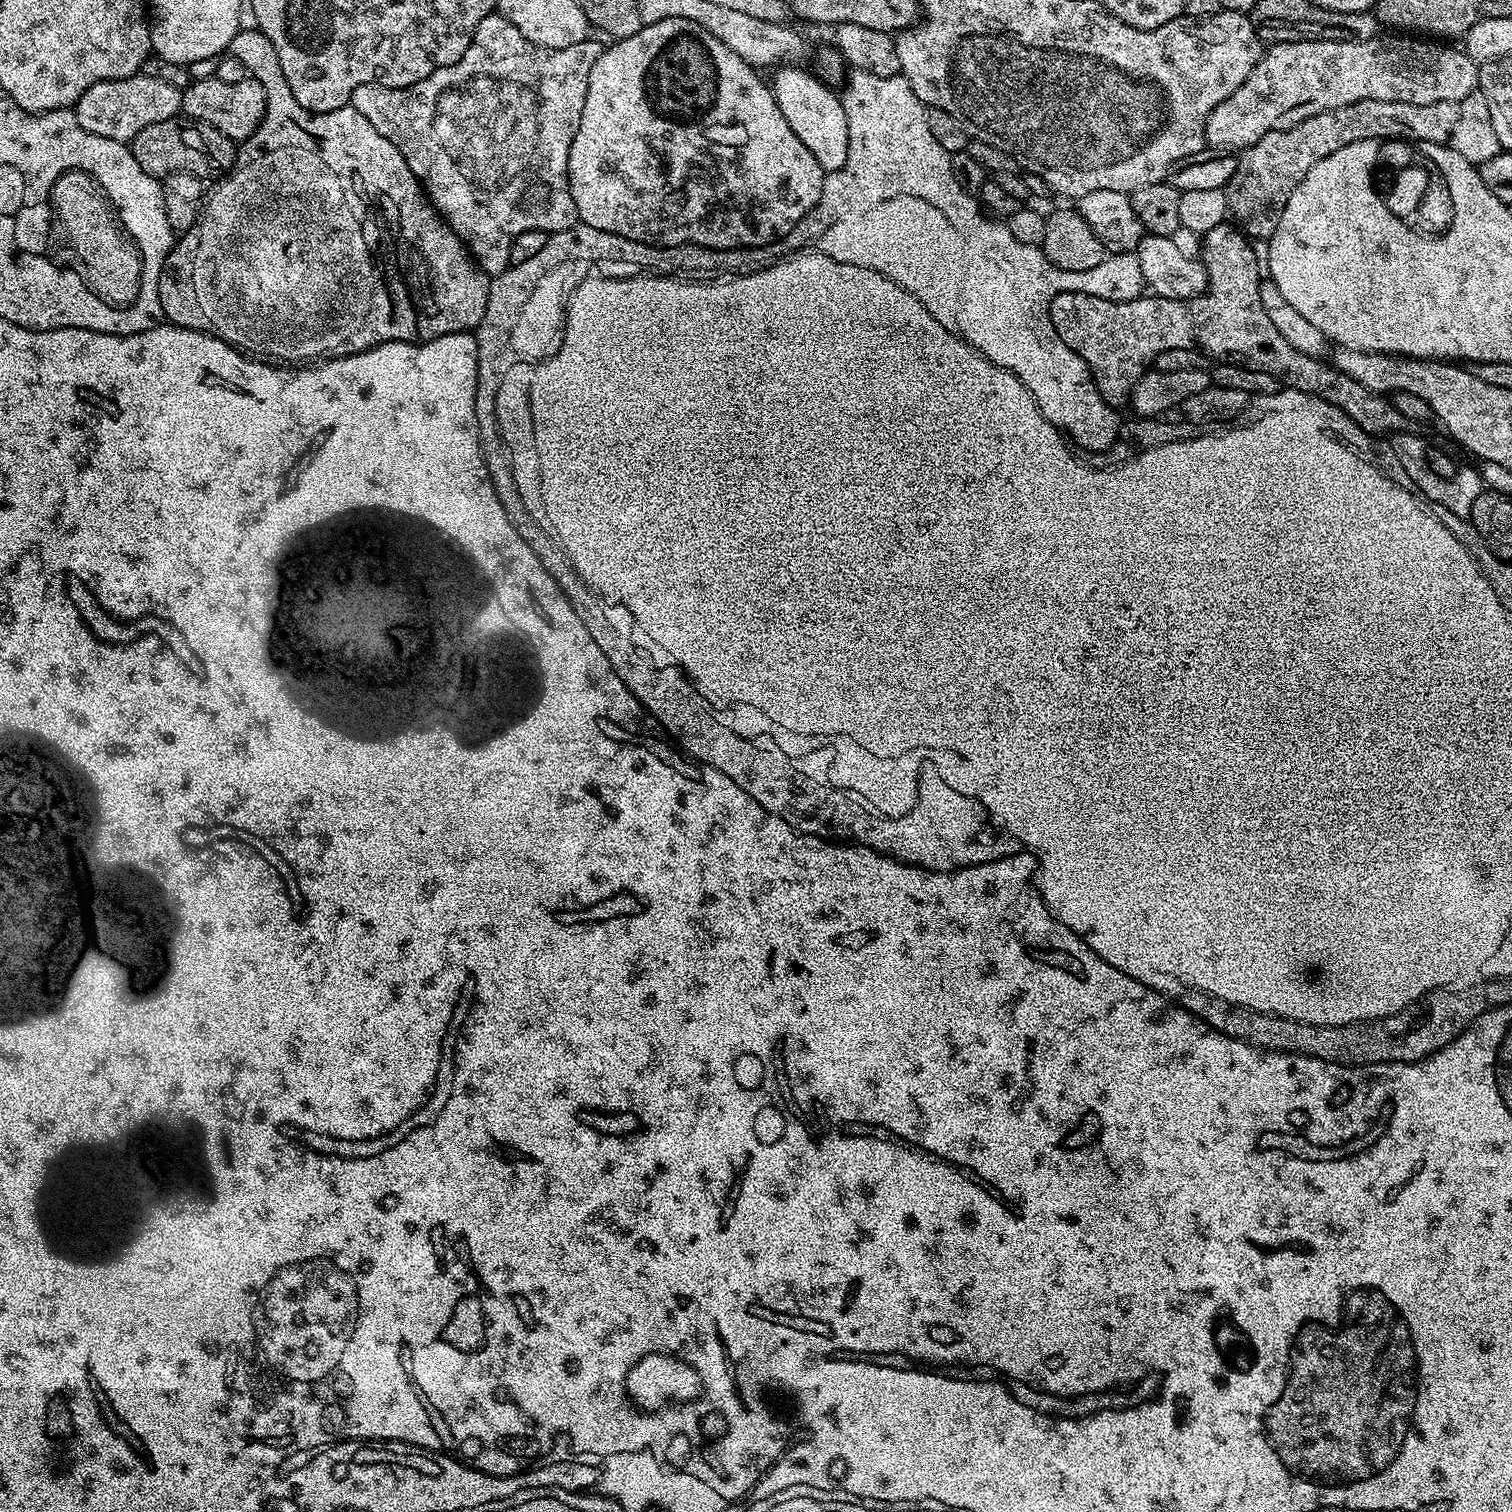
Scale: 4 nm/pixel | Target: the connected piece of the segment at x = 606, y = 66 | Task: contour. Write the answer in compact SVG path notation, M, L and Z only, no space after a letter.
M666 18L653 24L645 24L638 34L609 43L601 51L594 70L590 70L590 82L586 86L586 106L582 106L582 122L578 122L578 134L570 142L568 159L568 185L574 198L579 223L594 226L594 230L606 230L606 234L618 234L634 242L653 244L659 248L697 244L707 248L765 247L781 240L818 202L822 194L824 168L818 166L818 158L802 146L802 138L790 130L771 87L759 76L755 67L720 42L709 30L703 29L689 18Z

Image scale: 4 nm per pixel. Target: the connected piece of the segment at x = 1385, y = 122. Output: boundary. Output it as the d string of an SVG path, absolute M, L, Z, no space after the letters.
M1480 91L1466 94L1466 98L1458 98L1458 102L1350 102L1350 106L1322 110L1322 114L1314 114L1314 118L1306 118L1293 128L1274 130L1243 149L1236 156L1236 169L1226 189L1231 219L1245 236L1267 241L1274 234L1278 218L1290 194L1294 194L1296 184L1306 178L1306 170L1334 154L1334 150L1363 140L1421 140L1446 146L1477 166L1502 150L1490 122L1489 107Z

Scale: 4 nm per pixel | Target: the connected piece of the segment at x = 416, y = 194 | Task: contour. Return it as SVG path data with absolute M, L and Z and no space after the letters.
M240 29L231 40L228 52L238 58L249 77L262 86L266 95L263 122L259 124L258 130L241 141L241 144L245 148L268 148L268 156L264 156L264 164L252 164L252 172L248 172L248 164L236 164L238 168L232 167L227 175L221 177L217 181L218 188L213 194L211 191L205 199L199 222L173 243L159 274L159 301L162 302L163 317L180 328L208 332L245 354L267 358L272 362L287 362L292 366L301 362L337 360L388 341L424 343L446 334L478 328L485 316L486 302L489 301L491 279L487 273L481 271L468 248L433 207L420 180L406 165L406 160L399 154L398 148L388 138L379 134L378 130L374 130L370 121L351 104L334 111L306 111L298 98L294 98L294 90L290 90L290 82L287 82L285 74L282 73L273 42L262 34L260 29Z

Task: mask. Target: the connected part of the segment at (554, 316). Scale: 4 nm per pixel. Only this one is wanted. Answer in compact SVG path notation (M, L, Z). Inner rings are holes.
M589 261L562 262L561 266L554 266L540 280L536 280L526 300L520 304L520 311L508 336L508 348L514 346L514 366L546 361L559 350L564 337L564 314L568 311L568 299L577 286L588 279L593 268Z

